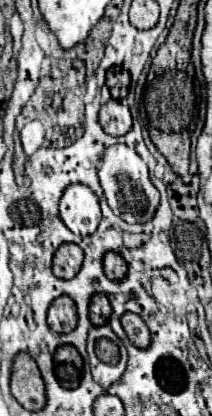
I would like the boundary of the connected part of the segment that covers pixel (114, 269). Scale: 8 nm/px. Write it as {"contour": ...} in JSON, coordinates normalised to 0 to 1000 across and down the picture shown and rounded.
{"contour":[[[519,603],[491,613],[491,656],[519,675],[575,675],[604,656],[604,637],[557,608]]]}

